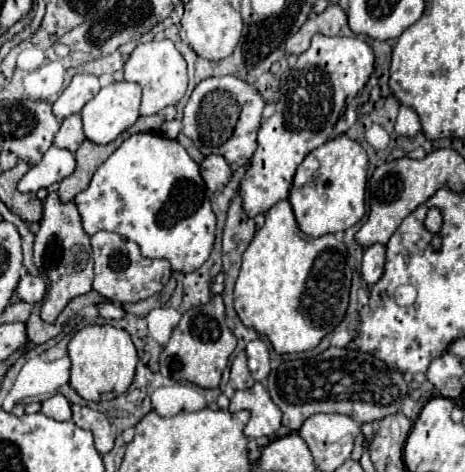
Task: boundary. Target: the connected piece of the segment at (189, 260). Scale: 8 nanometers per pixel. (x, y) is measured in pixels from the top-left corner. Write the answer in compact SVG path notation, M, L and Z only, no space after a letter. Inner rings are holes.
M154 132L134 134L122 142L122 146L96 170L90 186L74 198L82 216L82 226L88 236L98 230L116 232L128 240L134 240L146 258L164 258L172 264L172 270L194 272L210 256L214 244L216 216L210 206L210 192L200 176L200 166L186 154L178 140L164 138Z

